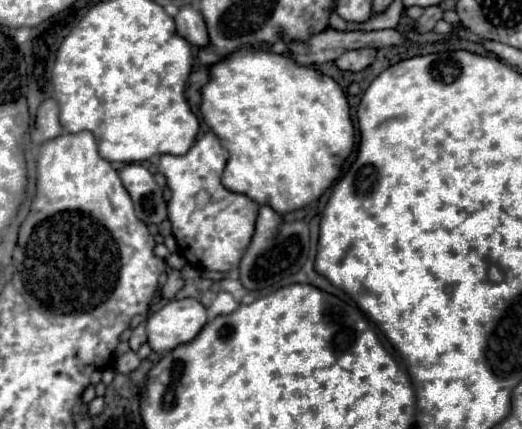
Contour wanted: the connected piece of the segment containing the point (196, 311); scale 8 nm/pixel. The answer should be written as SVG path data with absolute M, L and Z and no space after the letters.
M171 300L161 310L149 316L147 344L159 354L171 352L171 348L191 342L207 322L207 308L199 300Z

